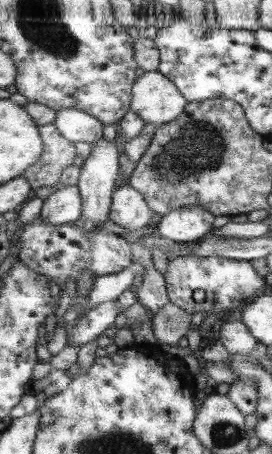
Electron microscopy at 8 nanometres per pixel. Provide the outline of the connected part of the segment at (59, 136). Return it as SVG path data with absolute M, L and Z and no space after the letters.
M54 123L39 126L39 129L44 141L43 155L23 175L34 190L39 187L55 187L63 177L63 169L71 165L75 157L73 142Z

